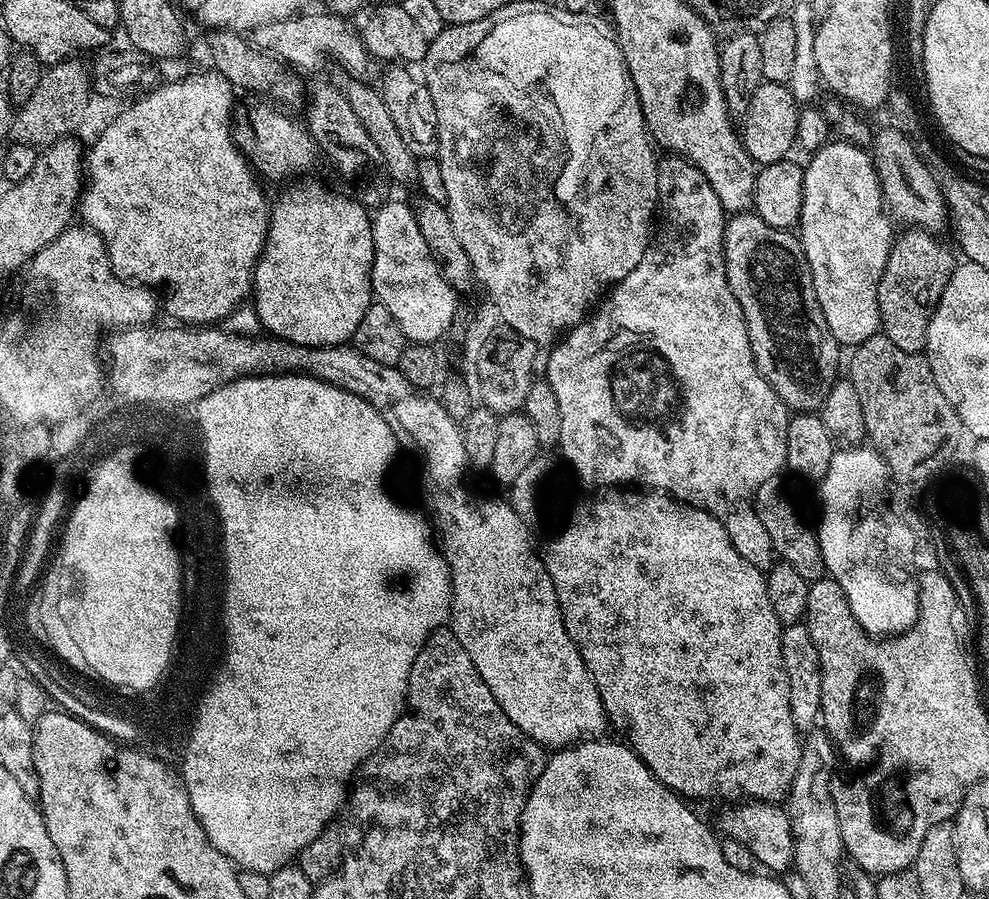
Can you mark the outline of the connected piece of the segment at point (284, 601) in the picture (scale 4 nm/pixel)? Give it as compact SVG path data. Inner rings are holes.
M311 376L306 382L246 382L245 385L233 386L230 390L216 393L216 397L206 401L206 407L200 408L204 417L204 432L208 432L208 480L212 480L212 496L216 496L216 504L220 504L220 512L224 512L224 528L228 535L228 656L230 666L224 671L220 685L214 689L214 696L208 696L206 711L200 712L200 725L198 725L198 738L192 740L190 759L184 765L186 772L182 775L184 785L190 798L190 806L198 818L200 825L218 850L228 857L233 864L240 868L250 868L255 872L273 873L277 868L295 861L302 849L322 830L329 827L337 819L338 813L343 809L345 799L350 791L350 785L361 764L380 747L386 734L394 726L394 722L402 714L402 705L406 700L408 690L408 675L414 666L414 658L420 653L425 640L449 619L452 610L452 598L448 594L448 584L452 577L442 575L442 565L438 558L434 558L432 544L426 542L426 533L419 520L409 518L408 512L400 513L400 509L391 508L390 502L382 495L382 474L384 464L389 464L392 457L392 439L395 434L392 427L382 418L382 414L369 400L361 396L350 394L338 386L328 384L324 380Z

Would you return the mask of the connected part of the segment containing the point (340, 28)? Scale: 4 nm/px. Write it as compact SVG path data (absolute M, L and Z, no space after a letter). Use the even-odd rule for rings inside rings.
M308 10L291 20L275 20L251 29L251 43L296 70L320 68L324 60L333 60L344 67L341 69L345 73L363 77L370 63L370 55L363 42L361 29L357 26L355 28L351 19L338 16L331 10L316 11Z

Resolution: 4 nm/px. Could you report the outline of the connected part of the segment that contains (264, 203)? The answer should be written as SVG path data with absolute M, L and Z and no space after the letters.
M215 70L196 72L193 76L184 76L181 80L172 80L152 93L141 95L125 112L120 112L100 132L100 137L92 144L92 149L86 152L86 183L83 185L78 201L78 216L87 227L92 228L102 238L108 251L112 268L121 280L135 282L140 286L161 284L164 287L162 308L173 316L173 321L184 326L212 326L217 322L227 321L229 314L239 305L249 299L252 291L252 272L264 249L268 237L268 218L270 215L270 200L264 197L260 189L261 181L248 162L248 157L240 151L232 138L232 95L234 89L225 76Z

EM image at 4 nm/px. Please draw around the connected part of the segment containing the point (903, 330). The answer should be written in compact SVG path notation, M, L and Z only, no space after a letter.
M909 227L904 231L908 232L901 236L899 233L893 239L882 278L878 282L880 327L882 335L890 338L898 350L920 354L927 349L930 318L942 298L942 290L946 290L946 282L950 282L958 260L952 257L953 249L948 249L940 241L939 235L922 228Z

